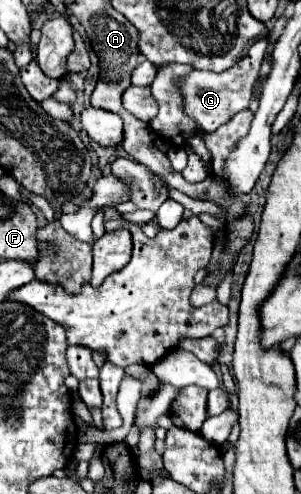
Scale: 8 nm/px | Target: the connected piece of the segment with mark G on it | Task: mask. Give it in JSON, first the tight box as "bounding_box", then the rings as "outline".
{"bounding_box":[183,37,269,131],"outline":[[[261,37],[261,39],[255,41],[255,45],[251,45],[249,53],[245,57],[241,57],[227,71],[221,71],[221,73],[193,71],[191,75],[187,75],[187,79],[183,81],[185,109],[187,109],[187,113],[191,113],[195,117],[195,121],[199,121],[199,125],[205,131],[215,131],[219,125],[227,123],[239,111],[249,109],[251,89],[253,89],[253,85],[255,85],[255,81],[259,77],[259,69],[261,69],[263,55],[265,55],[267,47],[269,47],[269,39]]]}

